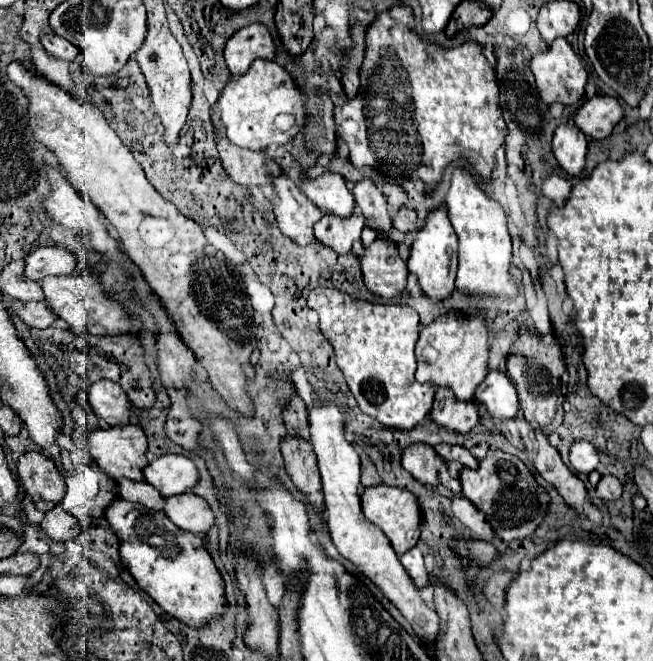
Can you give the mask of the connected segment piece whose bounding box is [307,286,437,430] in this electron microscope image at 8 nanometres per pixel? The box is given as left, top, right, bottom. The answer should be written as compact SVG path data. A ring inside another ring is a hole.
M331 286L311 290L307 306L319 314L321 334L333 346L337 366L361 412L401 430L413 428L431 412L437 388L415 380L413 350L419 338L419 314L411 306L371 304Z

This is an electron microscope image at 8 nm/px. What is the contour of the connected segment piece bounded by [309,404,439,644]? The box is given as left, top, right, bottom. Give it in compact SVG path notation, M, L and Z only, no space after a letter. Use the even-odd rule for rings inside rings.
M315 404L313 410L309 412L309 424L311 424L311 444L317 454L317 464L323 480L327 526L335 548L343 558L353 562L357 570L383 592L387 600L391 600L399 608L399 612L407 618L407 622L415 630L415 636L433 644L439 634L437 612L429 610L427 604L421 600L415 584L411 584L411 578L407 576L405 568L399 564L399 558L391 548L391 542L387 540L383 530L371 524L361 512L359 456L343 436L343 414L335 404Z

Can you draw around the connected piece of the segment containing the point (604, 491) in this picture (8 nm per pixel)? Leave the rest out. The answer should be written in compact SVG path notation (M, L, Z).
M605 474L603 478L601 478L601 482L597 484L597 496L603 500L603 502L607 502L607 500L619 500L621 498L621 492L623 492L623 484L615 478L615 476L611 476L611 474Z

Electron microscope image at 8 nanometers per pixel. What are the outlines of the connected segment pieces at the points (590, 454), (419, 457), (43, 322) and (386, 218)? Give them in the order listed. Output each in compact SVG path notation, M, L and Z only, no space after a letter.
M577 440L571 444L569 460L571 466L581 474L589 474L595 468L599 468L599 452L587 440Z
M415 442L407 446L403 450L401 464L423 486L433 488L439 484L439 468L443 466L443 460L429 444Z
M15 300L13 308L29 328L49 328L57 320L53 310L49 310L49 306L45 306L45 302L27 302L25 304L25 302Z
M367 178L359 180L353 184L353 196L355 196L359 212L365 216L365 226L387 236L393 226L391 226L391 216L387 210L387 200L377 188L377 184L373 184Z

